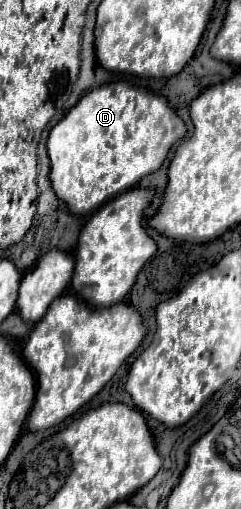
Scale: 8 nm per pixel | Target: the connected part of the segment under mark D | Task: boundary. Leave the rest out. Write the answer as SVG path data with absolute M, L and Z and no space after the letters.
M128 83L100 85L88 91L48 135L52 189L62 201L66 201L72 213L90 215L110 197L132 189L142 177L158 171L172 145L178 143L186 135L186 131L188 129L184 121L176 115L164 95L136 89Z

